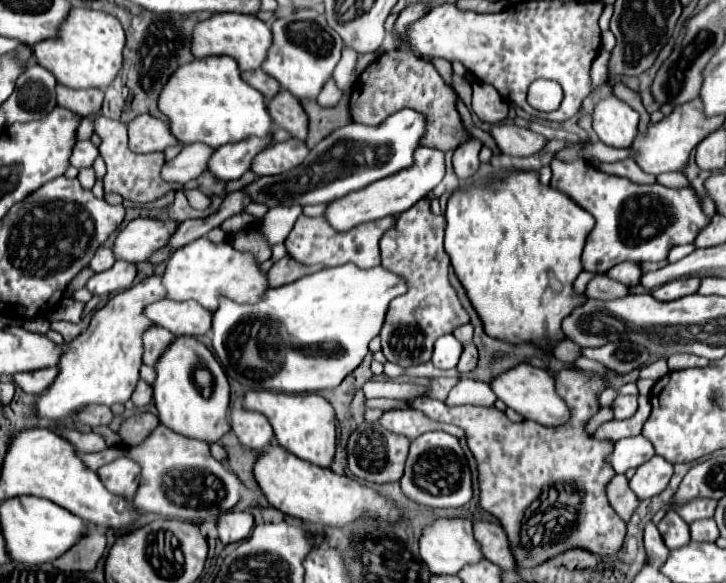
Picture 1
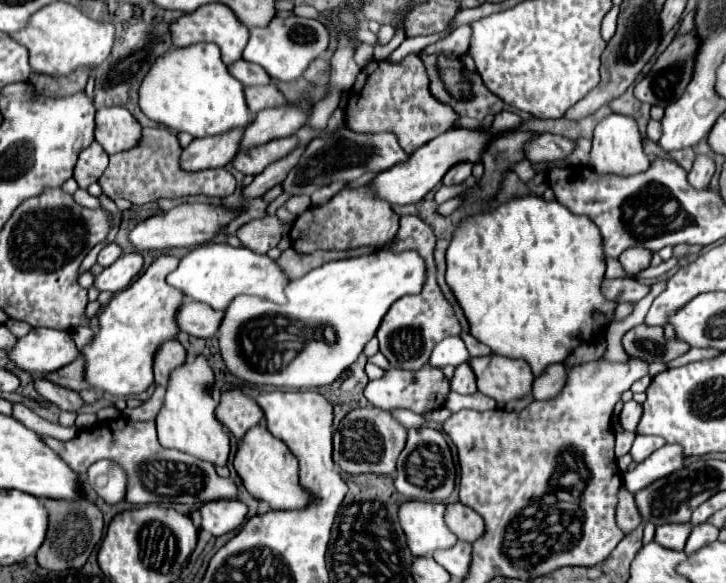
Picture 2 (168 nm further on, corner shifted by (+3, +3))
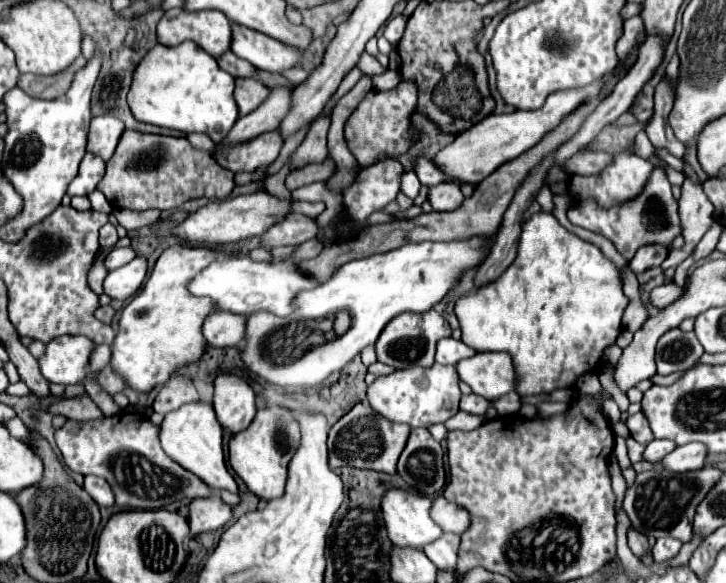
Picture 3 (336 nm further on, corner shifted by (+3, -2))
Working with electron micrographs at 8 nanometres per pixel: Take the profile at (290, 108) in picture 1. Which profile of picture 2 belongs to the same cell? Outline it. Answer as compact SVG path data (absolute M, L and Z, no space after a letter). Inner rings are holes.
M267 84L263 88L243 88L243 90L245 90L247 108L251 108L251 114L257 114L259 110L265 110L265 108L283 106L287 102L275 84Z

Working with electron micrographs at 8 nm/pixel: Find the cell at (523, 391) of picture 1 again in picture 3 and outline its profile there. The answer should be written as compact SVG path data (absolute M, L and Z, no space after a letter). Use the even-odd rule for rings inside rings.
M475 353L457 363L457 373L473 393L495 401L517 389L517 373L507 353Z

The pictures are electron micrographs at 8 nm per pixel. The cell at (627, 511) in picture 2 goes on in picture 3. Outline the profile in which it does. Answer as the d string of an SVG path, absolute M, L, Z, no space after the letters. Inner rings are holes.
M631 527L629 533L627 533L627 537L629 537L629 547L631 547L631 551L633 551L637 557L641 557L641 555L645 555L645 553L649 551L649 543L647 543L647 537L645 537L643 533L639 533L639 531L635 531L635 529Z

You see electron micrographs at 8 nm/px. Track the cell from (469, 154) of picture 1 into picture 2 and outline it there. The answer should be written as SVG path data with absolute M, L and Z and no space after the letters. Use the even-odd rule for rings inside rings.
M461 162L461 164L457 164L455 168L451 168L447 174L445 174L445 178L443 178L443 186L453 186L453 184L463 184L467 178L471 176L471 164L467 164L467 162Z

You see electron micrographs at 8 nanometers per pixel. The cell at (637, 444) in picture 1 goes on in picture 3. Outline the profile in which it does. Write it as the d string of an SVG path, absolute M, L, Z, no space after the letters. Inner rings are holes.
M653 439L645 451L643 451L643 459L649 461L649 463L657 463L661 461L667 453L671 453L671 449L675 449L677 445L673 441L667 441L667 439Z

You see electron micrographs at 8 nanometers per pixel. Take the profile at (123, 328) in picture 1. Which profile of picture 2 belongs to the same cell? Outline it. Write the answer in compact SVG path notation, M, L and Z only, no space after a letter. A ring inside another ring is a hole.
M161 254L143 276L139 276L129 288L117 292L113 300L99 314L99 332L95 340L81 350L87 360L85 380L99 392L113 396L135 396L145 392L153 384L151 360L155 348L163 340L173 340L179 334L175 326L175 312L183 304L183 292L167 284L167 274L179 264L177 256Z

